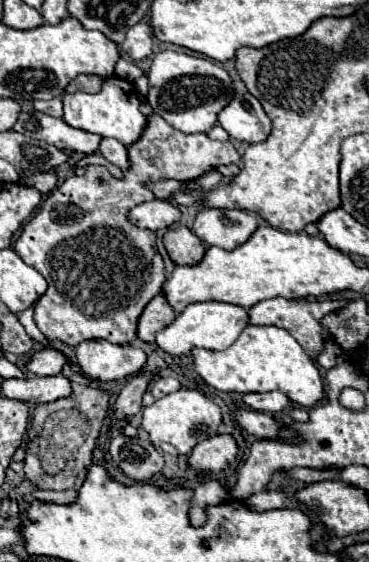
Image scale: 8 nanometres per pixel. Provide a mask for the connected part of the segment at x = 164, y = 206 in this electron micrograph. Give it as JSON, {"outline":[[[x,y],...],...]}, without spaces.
{"outline":[[[154,198],[150,202],[144,202],[144,204],[138,204],[136,208],[132,208],[128,212],[128,220],[132,224],[136,224],[138,228],[156,232],[156,230],[166,230],[176,220],[180,220],[180,210],[166,200]]]}

